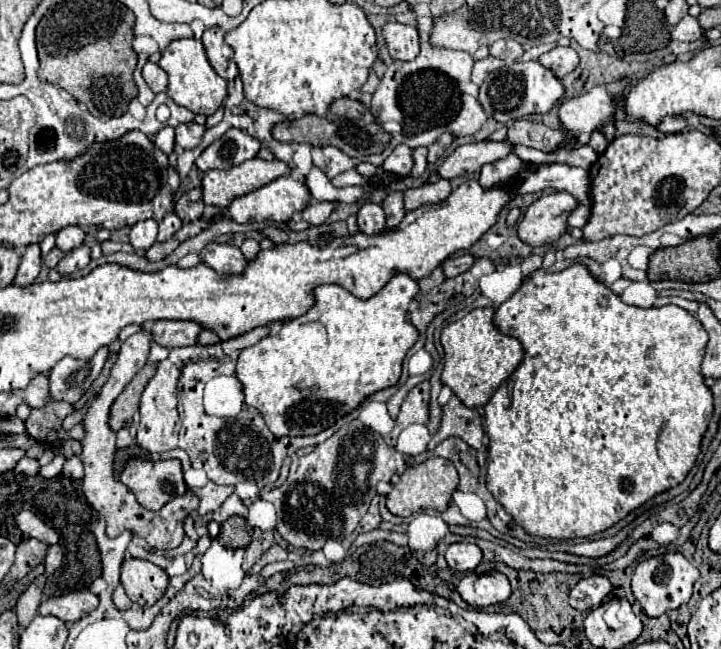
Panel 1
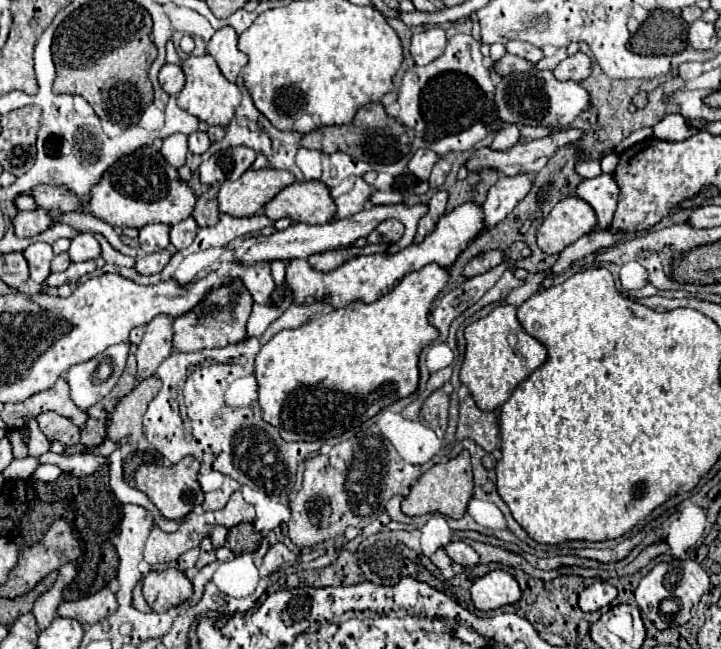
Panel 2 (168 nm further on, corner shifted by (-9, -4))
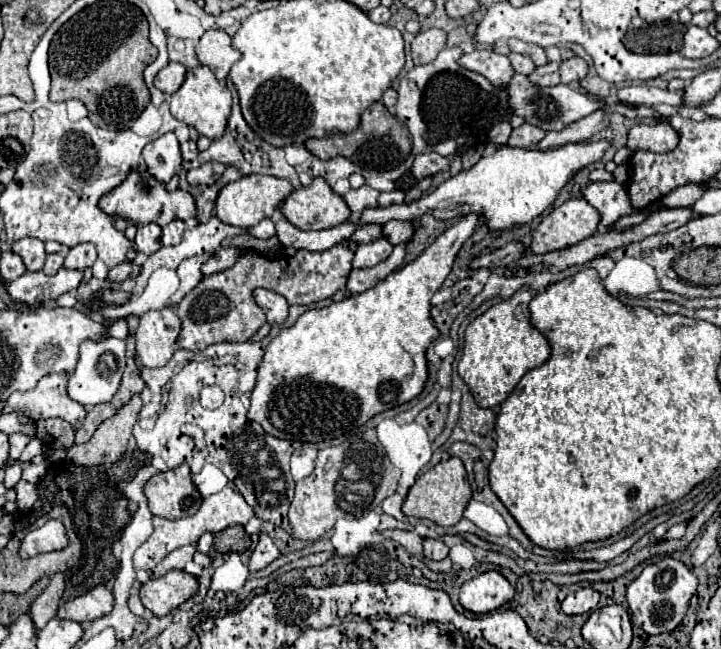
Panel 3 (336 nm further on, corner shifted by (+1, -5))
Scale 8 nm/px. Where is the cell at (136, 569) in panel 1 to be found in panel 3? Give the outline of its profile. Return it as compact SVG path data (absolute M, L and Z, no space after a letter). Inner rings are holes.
M170 570L160 578L152 578L140 588L142 604L154 616L166 616L182 602L192 598L198 590L198 582L192 574L182 570Z

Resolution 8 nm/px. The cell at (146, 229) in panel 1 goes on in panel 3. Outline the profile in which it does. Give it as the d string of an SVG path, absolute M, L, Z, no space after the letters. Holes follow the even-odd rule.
M158 224L138 226L136 240L134 240L134 250L140 252L140 254L150 256L160 248L162 248L162 228Z

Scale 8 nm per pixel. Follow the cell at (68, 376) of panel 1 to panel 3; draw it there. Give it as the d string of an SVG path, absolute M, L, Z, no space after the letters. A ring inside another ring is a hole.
M102 338L100 342L82 342L80 358L72 374L68 374L68 394L82 406L96 406L102 402L110 402L120 386L122 372L126 368L126 342L116 338Z

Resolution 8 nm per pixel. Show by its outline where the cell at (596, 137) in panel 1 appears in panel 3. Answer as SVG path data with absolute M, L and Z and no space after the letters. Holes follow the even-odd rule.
M524 122L520 128L512 130L512 134L508 138L508 146L532 150L542 140L542 136L544 136L544 132L538 126L532 126L532 124Z

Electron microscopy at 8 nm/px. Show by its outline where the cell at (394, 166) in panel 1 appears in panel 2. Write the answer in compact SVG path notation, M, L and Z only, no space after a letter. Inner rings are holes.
M418 149L414 153L414 157L410 159L408 163L408 169L418 177L418 179L428 179L430 177L430 171L434 167L434 163L438 161L440 157L432 151L432 149Z

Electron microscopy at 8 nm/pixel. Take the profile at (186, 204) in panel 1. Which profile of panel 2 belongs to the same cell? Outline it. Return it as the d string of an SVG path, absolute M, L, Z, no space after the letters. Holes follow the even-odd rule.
M212 185L202 197L198 197L198 203L194 207L192 217L196 219L196 223L200 227L208 227L208 225L216 225L220 211L218 211L218 185Z

